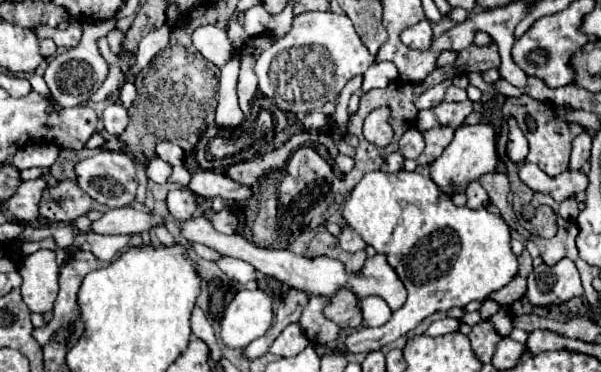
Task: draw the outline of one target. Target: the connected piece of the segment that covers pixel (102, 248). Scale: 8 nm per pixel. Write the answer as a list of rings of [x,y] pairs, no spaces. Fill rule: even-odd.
[[[86,233],[86,235],[78,235],[74,239],[74,243],[90,243],[90,251],[102,261],[110,261],[122,247],[128,245],[128,241],[130,241],[128,235],[106,237],[106,235],[98,235],[98,233]]]

